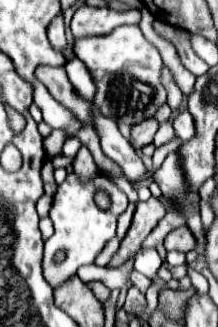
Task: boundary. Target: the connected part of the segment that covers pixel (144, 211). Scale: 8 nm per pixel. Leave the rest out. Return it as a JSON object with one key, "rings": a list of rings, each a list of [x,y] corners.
{"rings":[[[149,198],[147,202],[139,202],[137,210],[133,214],[133,222],[131,228],[125,236],[125,240],[119,246],[119,252],[113,256],[111,266],[121,266],[131,254],[135,254],[141,246],[141,242],[145,240],[145,236],[157,226],[157,222],[163,218],[165,214],[165,204],[159,198]]]}

